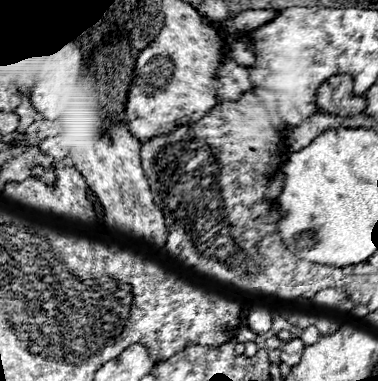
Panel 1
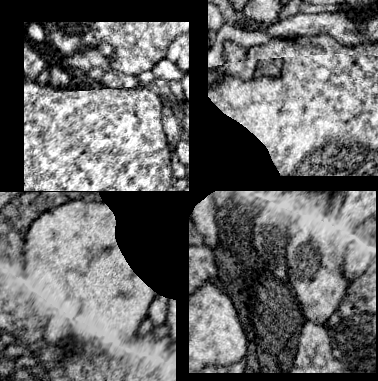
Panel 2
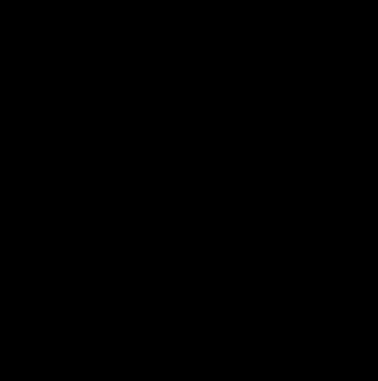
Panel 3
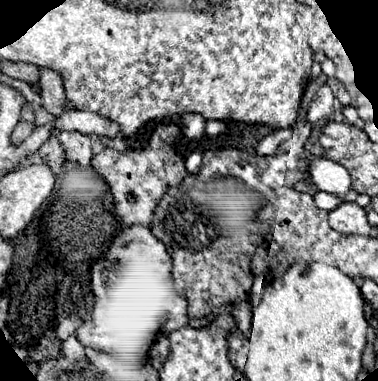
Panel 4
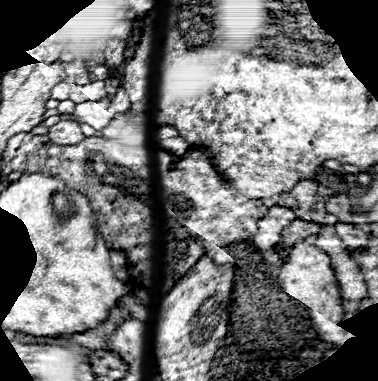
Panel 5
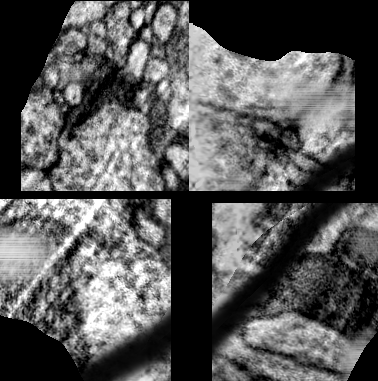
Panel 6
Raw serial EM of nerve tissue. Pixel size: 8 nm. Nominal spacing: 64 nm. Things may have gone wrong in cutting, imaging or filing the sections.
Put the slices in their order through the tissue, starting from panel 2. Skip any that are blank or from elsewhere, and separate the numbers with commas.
2, 4, 1, 5, 6

